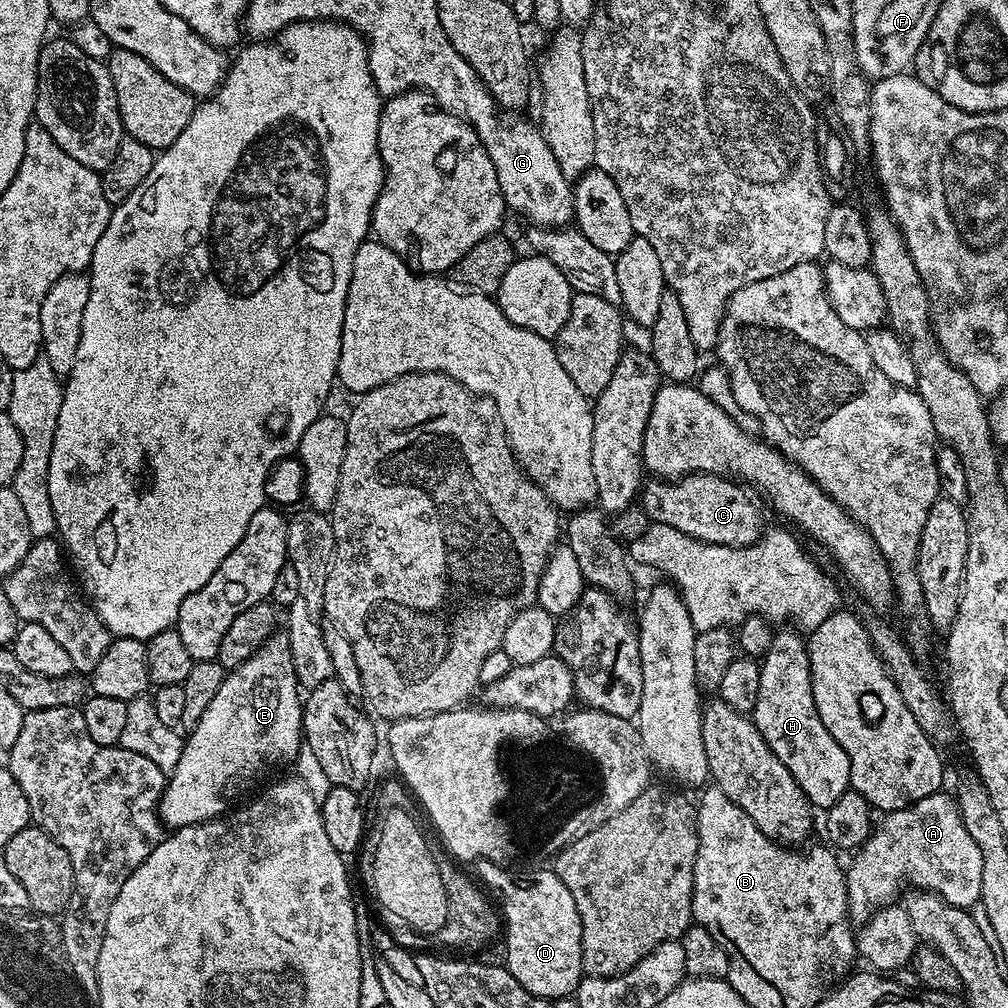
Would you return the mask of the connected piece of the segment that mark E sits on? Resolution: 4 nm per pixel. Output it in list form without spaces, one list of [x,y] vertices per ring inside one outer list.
[[[273,634],[265,640],[264,645],[257,650],[250,658],[246,658],[246,662],[242,662],[242,666],[231,669],[225,675],[222,686],[218,686],[218,694],[214,694],[214,702],[210,702],[210,706],[206,706],[202,718],[198,718],[198,722],[187,733],[184,741],[184,749],[182,750],[182,758],[178,758],[178,766],[167,777],[164,786],[164,796],[160,800],[160,823],[165,829],[175,830],[185,828],[186,826],[194,826],[195,824],[204,824],[207,820],[215,820],[229,811],[231,802],[235,796],[240,796],[248,788],[248,764],[252,768],[260,768],[263,764],[276,764],[279,760],[295,761],[300,755],[302,747],[302,725],[304,722],[304,705],[302,703],[302,689],[294,672],[294,662],[290,654],[290,646],[288,645],[288,637],[284,634]]]

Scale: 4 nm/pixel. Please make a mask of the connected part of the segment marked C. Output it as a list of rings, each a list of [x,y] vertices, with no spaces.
[[[696,472],[693,476],[681,476],[675,482],[661,482],[656,478],[649,481],[643,485],[638,503],[651,523],[677,528],[690,538],[707,544],[732,548],[744,548],[760,539],[760,512],[752,505],[751,498],[735,484],[735,479],[714,476],[711,472]]]

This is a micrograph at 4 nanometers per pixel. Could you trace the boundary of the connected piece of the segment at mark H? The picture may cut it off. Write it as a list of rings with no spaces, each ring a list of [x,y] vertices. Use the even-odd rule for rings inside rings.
[[[777,631],[772,637],[770,650],[760,660],[760,685],[758,686],[758,702],[750,714],[750,719],[768,748],[788,767],[790,774],[798,782],[809,805],[816,810],[826,810],[842,798],[842,794],[850,788],[850,758],[846,758],[846,750],[834,742],[830,730],[822,726],[822,718],[818,718],[818,710],[814,706],[812,679],[810,678],[810,658],[805,637],[799,631]]]

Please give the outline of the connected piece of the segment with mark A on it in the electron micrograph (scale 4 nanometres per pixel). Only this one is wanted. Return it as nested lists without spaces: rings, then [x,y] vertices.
[[[941,790],[930,794],[926,798],[922,798],[918,802],[914,802],[909,808],[903,808],[897,812],[889,812],[883,817],[884,821],[875,825],[874,831],[868,836],[868,841],[860,845],[858,851],[851,857],[852,865],[847,865],[846,875],[848,877],[848,919],[852,922],[863,922],[871,918],[873,912],[891,905],[892,900],[896,895],[901,895],[900,887],[903,886],[904,880],[909,880],[912,886],[925,892],[936,892],[948,904],[953,904],[955,908],[971,909],[974,904],[979,901],[980,891],[982,890],[982,850],[978,850],[978,845],[975,844],[974,838],[970,838],[970,834],[966,831],[964,819],[960,813],[960,808],[957,806],[955,799],[951,795],[947,796],[947,791]]]

